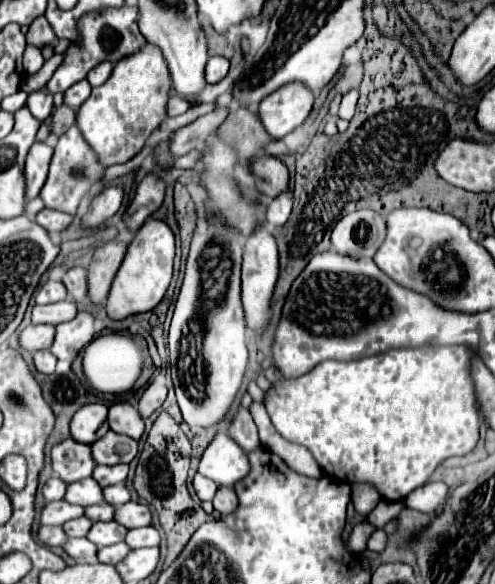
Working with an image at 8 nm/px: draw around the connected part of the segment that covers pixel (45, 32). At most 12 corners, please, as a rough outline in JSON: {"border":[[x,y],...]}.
{"border":[[43,16],[35,18],[27,42],[35,48],[55,46],[57,36]]}

